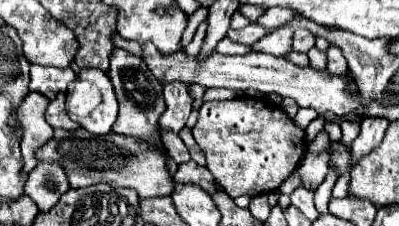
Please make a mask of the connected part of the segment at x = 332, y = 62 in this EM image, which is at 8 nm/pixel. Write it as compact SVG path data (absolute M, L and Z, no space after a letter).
M330 47L327 51L327 58L326 73L328 75L346 75L348 73L347 61L342 57L342 53L338 53L338 49Z

